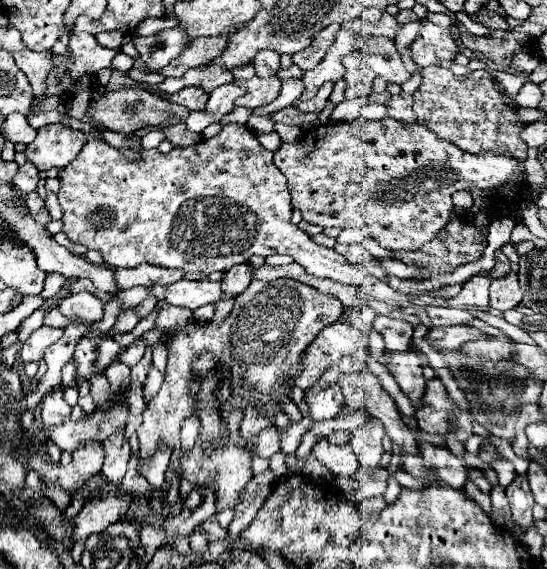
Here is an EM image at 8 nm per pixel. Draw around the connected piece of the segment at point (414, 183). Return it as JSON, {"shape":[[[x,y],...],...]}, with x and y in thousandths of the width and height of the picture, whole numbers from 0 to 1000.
{"shape":[[[653,207],[645,214],[580,221],[558,232],[554,243],[539,253],[517,250],[503,267],[503,292],[521,306],[536,344],[536,366],[550,369],[554,387],[590,401],[616,397],[623,408],[642,401],[656,404],[667,422],[642,429],[660,429],[673,439],[680,436],[680,422],[687,422],[698,436],[717,445],[770,439],[777,425],[792,422],[792,415],[828,383],[824,344],[835,334],[912,330],[931,320],[963,316],[960,292],[949,281],[938,281],[938,274],[927,267],[854,271],[832,253],[806,246],[770,218],[729,218],[715,207]]]}

